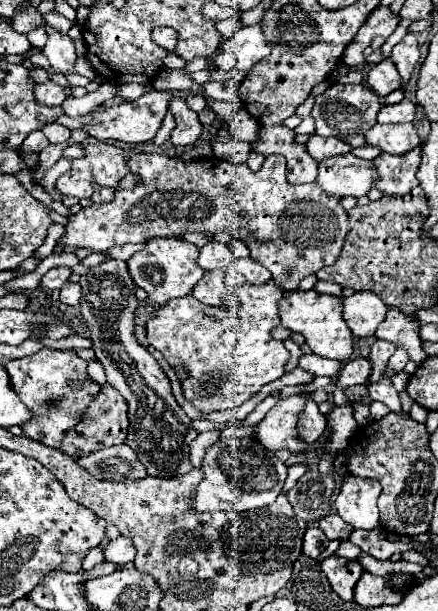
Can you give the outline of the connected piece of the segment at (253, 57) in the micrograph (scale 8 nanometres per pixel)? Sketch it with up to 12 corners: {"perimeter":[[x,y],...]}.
{"perimeter":[[256,23],[236,31],[214,67],[248,71],[270,45]]}

